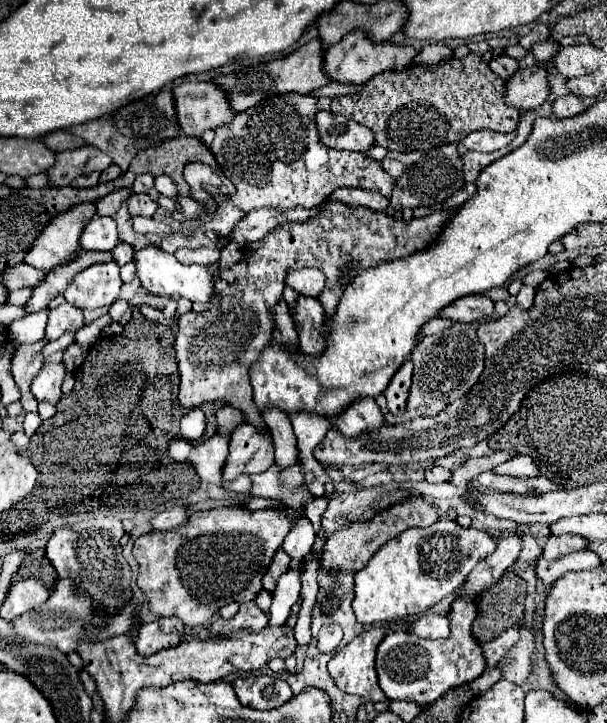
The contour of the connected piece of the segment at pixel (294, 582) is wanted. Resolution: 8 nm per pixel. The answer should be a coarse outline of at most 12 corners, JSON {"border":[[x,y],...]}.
{"border":[[289,568],[273,590],[269,626],[287,622],[299,600],[301,568]]}

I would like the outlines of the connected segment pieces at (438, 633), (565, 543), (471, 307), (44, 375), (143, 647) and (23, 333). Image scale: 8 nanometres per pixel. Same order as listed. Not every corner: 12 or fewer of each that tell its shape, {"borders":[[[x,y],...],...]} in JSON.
{"borders":[[[425,614],[411,628],[419,638],[447,638],[445,616]],[[577,534],[551,536],[543,558],[559,560],[583,550],[585,540]],[[463,296],[439,316],[475,322],[493,314],[491,298]],[[45,364],[31,382],[39,402],[59,404],[63,364]],[[177,618],[143,624],[135,644],[141,656],[181,644]],[[35,312],[9,324],[13,344],[35,344],[45,334],[47,314]]]}

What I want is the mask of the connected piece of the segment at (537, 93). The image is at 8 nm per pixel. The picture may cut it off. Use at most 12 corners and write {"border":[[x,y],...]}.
{"border":[[539,66],[517,70],[505,82],[505,104],[525,112],[549,94]]}

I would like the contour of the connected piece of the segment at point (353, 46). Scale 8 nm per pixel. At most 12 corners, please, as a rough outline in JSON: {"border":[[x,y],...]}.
{"border":[[349,32],[325,50],[335,82],[405,70],[417,50]]}

